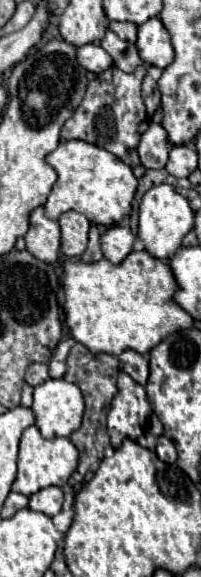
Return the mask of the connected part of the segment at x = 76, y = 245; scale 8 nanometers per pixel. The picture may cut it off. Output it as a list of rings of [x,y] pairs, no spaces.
[[[67,211],[59,217],[61,229],[61,252],[67,257],[79,257],[87,247],[89,235],[89,221],[85,215],[75,211]]]

